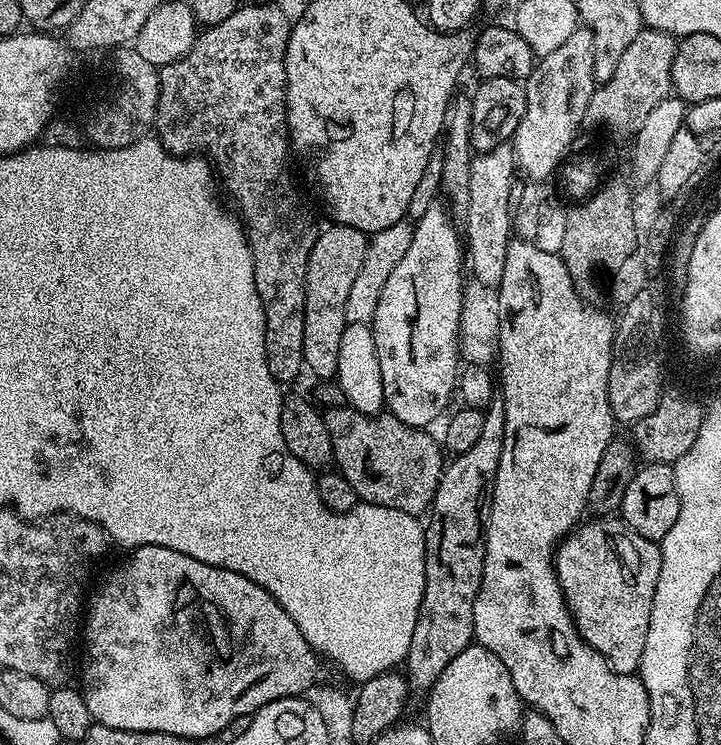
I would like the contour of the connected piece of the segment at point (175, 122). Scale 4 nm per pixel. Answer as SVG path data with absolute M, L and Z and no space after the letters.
M245 3L234 10L226 22L204 28L182 59L158 70L160 93L154 125L156 139L168 152L182 157L193 154L207 157L223 191L225 188L232 199L231 207L244 225L244 234L248 237L254 258L254 282L258 298L262 298L266 318L266 362L270 366L270 374L274 374L274 378L284 386L305 371L302 326L306 266L318 235L316 220L300 201L296 184L288 173L290 141L286 114L286 46L291 33L292 24L287 14L272 4Z

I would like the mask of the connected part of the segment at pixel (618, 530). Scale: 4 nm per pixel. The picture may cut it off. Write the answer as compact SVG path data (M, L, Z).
M585 519L560 541L554 553L556 577L580 637L598 650L598 654L605 656L615 672L630 676L639 673L642 654L646 650L646 634L650 630L650 610L654 606L658 574L662 570L662 554L657 541L642 538L642 534L628 527L623 519L591 519Z

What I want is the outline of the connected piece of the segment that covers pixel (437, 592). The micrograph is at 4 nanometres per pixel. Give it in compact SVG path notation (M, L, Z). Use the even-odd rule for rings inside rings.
M496 398L484 412L482 435L470 450L453 455L447 461L438 482L424 533L426 590L406 661L408 691L413 697L431 692L442 670L473 643L474 598L478 598L482 586L484 565L484 525L488 523L503 441L504 402Z

